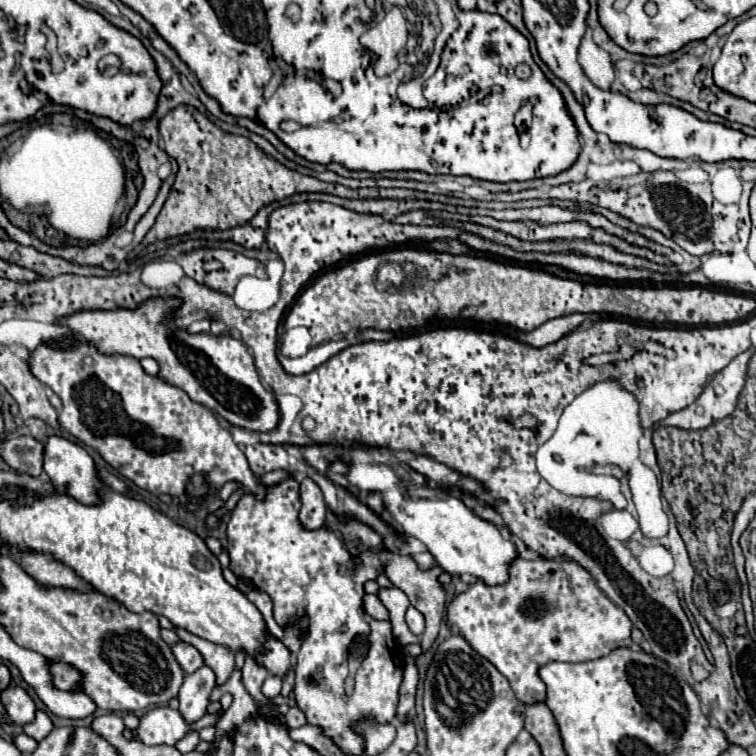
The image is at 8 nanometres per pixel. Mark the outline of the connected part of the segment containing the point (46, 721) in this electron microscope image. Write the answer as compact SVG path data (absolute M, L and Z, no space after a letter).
M36 711L36 719L32 723L24 725L24 733L34 737L36 741L42 741L52 729L54 729L54 725L52 725L50 717L44 711Z

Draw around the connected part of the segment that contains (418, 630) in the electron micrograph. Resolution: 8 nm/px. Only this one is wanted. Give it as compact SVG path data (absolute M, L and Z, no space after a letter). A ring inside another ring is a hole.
M408 607L408 611L406 611L406 623L408 623L408 627L410 627L410 631L414 635L420 637L424 633L424 617L414 607Z

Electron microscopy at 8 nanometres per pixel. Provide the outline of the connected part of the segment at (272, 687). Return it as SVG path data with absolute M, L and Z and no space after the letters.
M270 675L262 685L262 693L264 693L264 697L272 699L272 697L276 697L280 693L280 687L282 687L282 679L276 677L276 675Z

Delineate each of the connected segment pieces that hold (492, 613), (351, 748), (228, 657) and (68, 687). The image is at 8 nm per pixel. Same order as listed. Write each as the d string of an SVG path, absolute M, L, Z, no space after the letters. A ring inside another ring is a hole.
M514 559L508 567L510 579L504 585L472 583L464 593L456 595L448 605L448 627L462 635L468 645L484 659L488 659L512 685L516 697L526 703L540 703L546 699L546 687L538 677L538 667L550 661L590 661L608 655L614 647L632 645L632 623L626 613L616 607L596 585L594 577L576 561L560 559Z
M288 477L266 489L264 499L258 501L254 493L246 493L230 513L228 521L228 553L230 569L238 579L250 581L256 589L270 595L274 603L274 619L280 627L286 627L308 615L308 635L302 639L302 647L294 665L294 697L296 705L304 711L310 725L320 725L326 735L334 739L348 755L362 755L362 739L350 731L354 719L362 715L374 715L378 723L390 723L396 719L398 687L402 683L402 651L392 635L388 621L378 621L364 611L364 583L378 579L384 573L380 551L384 539L366 523L360 523L352 515L336 515L320 529L306 529L300 519L300 485L296 477ZM360 655L358 669L354 673L354 689L346 693L346 677L350 673L350 659Z
M174 629L182 641L192 643L204 657L204 664L209 666L215 673L216 685L224 685L228 677L232 675L236 663L234 663L234 651L216 643L210 643L206 639L200 639L186 629Z
M52 663L52 675L54 675L54 685L58 689L64 689L64 691L72 691L76 689L78 681L80 681L80 673L62 665L62 663Z

